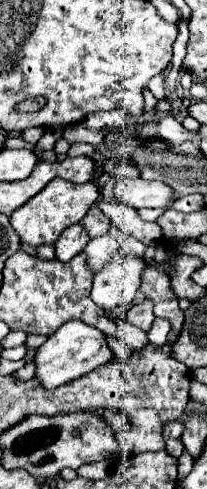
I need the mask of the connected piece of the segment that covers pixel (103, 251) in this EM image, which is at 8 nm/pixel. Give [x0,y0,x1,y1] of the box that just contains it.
[84,233,120,273]

